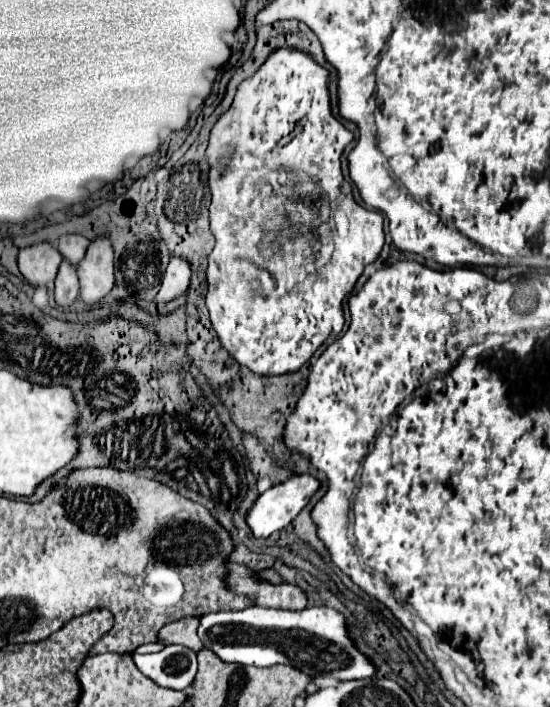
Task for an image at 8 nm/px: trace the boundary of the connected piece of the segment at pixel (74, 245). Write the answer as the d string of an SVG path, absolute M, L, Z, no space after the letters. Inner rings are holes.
M66 234L58 242L58 252L64 260L68 260L72 266L78 266L82 258L86 256L86 250L90 246L90 240L80 234Z

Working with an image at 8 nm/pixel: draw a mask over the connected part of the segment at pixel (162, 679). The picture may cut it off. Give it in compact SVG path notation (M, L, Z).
M170 644L156 654L136 654L134 662L146 678L170 690L190 688L190 682L196 674L196 654L178 644Z

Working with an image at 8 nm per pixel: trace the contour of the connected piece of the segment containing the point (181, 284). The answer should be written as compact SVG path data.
M182 258L170 260L164 278L162 278L162 288L156 296L158 304L168 304L170 300L178 298L180 294L186 292L186 286L190 282L190 266L186 266L186 262L182 262Z

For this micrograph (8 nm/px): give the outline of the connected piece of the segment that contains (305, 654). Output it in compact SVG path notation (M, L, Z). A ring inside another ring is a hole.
M324 606L304 608L302 612L274 608L246 608L238 612L212 612L200 618L198 636L204 648L210 648L226 662L272 666L288 664L308 676L358 680L372 678L376 668L362 656L346 632L346 620L340 612Z

